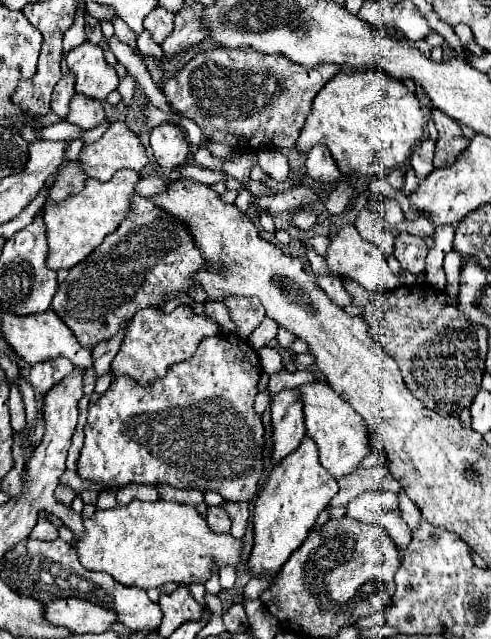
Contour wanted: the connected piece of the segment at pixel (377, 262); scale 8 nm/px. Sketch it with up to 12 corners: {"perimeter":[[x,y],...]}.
{"perimeter":[[345,224],[329,244],[333,274],[365,290],[387,292],[399,282],[381,250]]}

